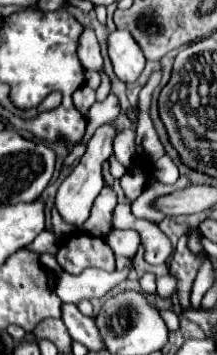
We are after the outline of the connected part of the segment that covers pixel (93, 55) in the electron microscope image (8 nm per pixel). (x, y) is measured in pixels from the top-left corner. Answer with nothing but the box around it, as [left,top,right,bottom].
[79,28,103,70]

